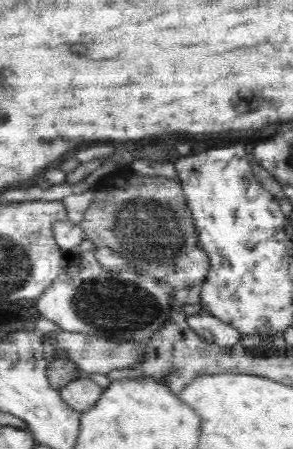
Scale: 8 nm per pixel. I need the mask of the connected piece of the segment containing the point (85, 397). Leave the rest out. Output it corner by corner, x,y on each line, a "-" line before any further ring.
80,377
71,381
59,393
66,406
81,414
98,404
103,391
102,387
99,387
90,378

